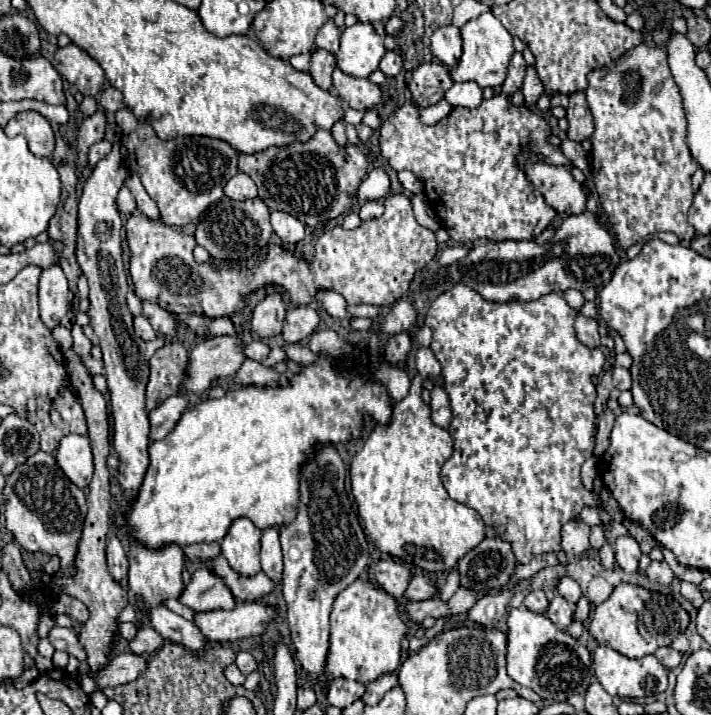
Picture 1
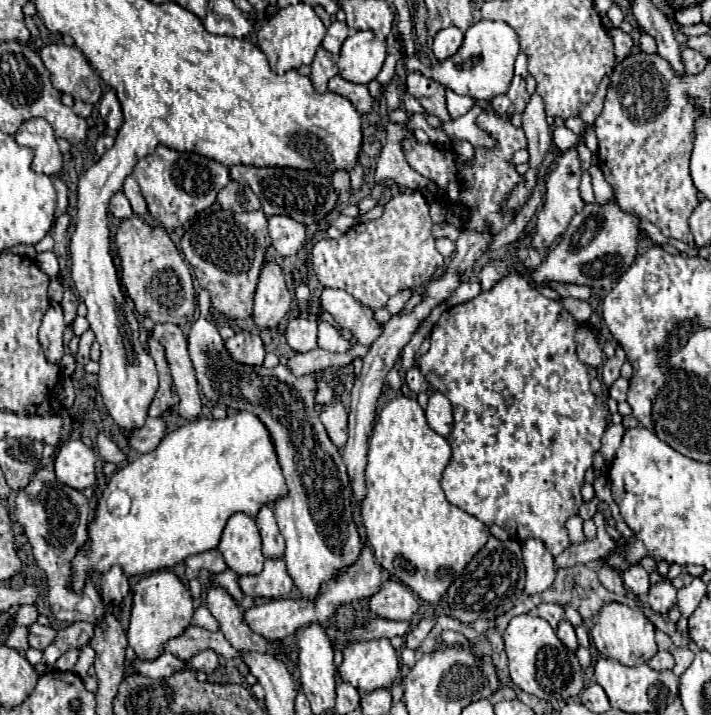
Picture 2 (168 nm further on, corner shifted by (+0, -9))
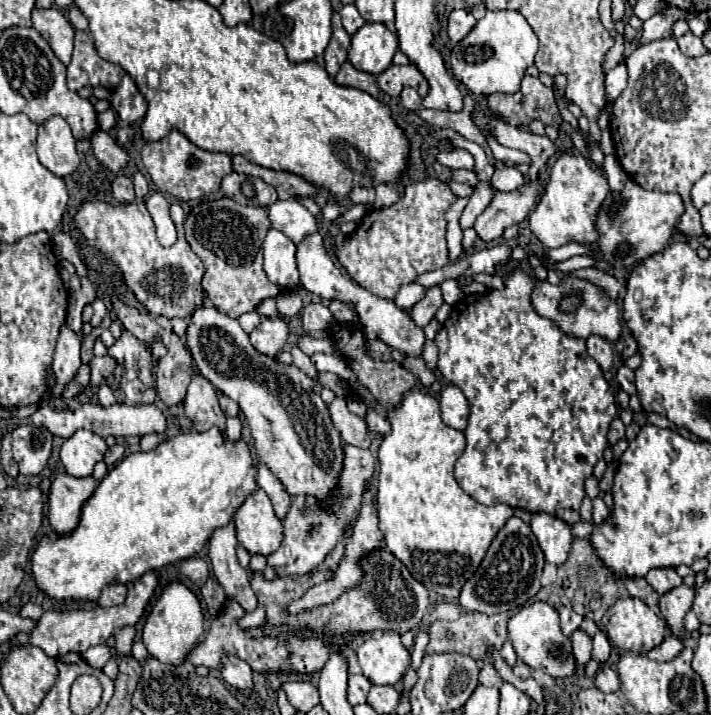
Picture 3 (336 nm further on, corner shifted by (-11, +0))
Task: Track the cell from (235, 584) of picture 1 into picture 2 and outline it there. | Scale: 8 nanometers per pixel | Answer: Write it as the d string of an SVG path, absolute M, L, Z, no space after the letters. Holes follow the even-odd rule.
M278 557L278 559L266 559L260 575L240 577L240 587L244 587L244 593L252 597L280 599L292 591L294 581L286 571L284 559Z

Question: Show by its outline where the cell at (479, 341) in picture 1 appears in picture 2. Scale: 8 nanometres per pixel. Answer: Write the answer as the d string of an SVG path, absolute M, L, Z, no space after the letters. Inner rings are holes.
M510 273L510 275L502 277L490 291L480 293L472 301L454 305L452 309L444 311L432 329L428 353L424 353L416 361L418 369L422 371L422 375L430 383L430 387L434 391L440 391L442 395L446 395L454 407L454 427L452 427L452 433L448 435L448 443L452 447L452 459L442 475L442 489L446 493L446 499L452 505L460 507L462 511L478 517L486 525L496 523L500 527L508 529L514 537L518 537L522 541L530 539L530 537L544 541L548 551L552 551L554 557L560 555L560 551L564 551L564 547L568 547L568 543L570 543L568 531L564 525L572 515L578 513L578 507L582 503L580 489L584 483L584 473L592 465L592 455L600 449L600 439L608 425L608 417L606 417L602 401L590 391L590 379L596 377L596 371L582 365L576 357L576 345L574 345L576 327L578 327L578 323L574 321L574 317L558 301L542 297L536 289L532 289L528 285L528 281L524 277L520 277L518 273Z

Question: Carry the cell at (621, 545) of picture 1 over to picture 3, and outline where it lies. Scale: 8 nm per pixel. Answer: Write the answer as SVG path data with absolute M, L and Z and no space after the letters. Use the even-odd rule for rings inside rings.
M653 568L647 572L645 580L657 594L665 594L683 582L673 568Z

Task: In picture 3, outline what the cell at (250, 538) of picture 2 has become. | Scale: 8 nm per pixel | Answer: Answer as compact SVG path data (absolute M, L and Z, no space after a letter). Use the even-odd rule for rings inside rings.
M261 488L239 506L233 522L237 526L237 540L249 554L269 556L283 540L283 526Z

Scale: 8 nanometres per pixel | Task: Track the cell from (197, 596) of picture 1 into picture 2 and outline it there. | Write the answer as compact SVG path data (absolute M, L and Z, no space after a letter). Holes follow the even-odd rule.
M226 569L224 573L216 575L216 583L220 583L230 595L236 595L236 601L240 601L240 585L238 585L238 573L234 573L232 569Z

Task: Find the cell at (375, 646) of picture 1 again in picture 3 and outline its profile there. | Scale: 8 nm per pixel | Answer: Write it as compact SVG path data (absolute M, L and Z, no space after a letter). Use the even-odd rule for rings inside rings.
M381 632L357 646L359 666L371 684L397 684L411 666L411 654L401 644L399 634Z

